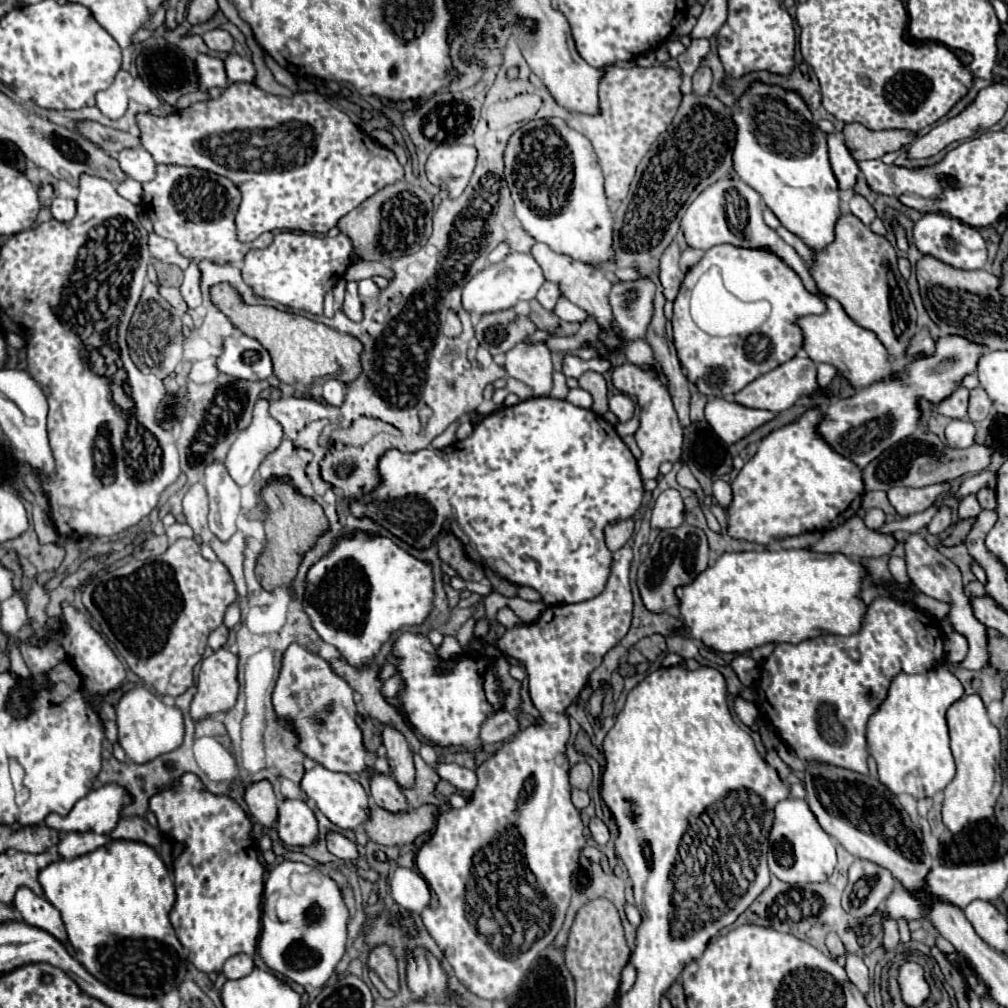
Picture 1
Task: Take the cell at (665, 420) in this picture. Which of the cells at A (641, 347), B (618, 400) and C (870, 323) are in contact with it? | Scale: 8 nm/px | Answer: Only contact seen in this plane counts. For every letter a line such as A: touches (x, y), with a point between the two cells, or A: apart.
A: touches (640, 366)
B: touches (632, 399)
C: apart

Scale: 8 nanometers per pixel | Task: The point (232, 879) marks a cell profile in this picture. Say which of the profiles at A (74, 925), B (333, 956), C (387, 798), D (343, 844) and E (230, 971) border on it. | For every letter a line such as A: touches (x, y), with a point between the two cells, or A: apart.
A: touches (170, 920)
B: touches (261, 912)
C: apart
D: apart
E: touches (234, 955)

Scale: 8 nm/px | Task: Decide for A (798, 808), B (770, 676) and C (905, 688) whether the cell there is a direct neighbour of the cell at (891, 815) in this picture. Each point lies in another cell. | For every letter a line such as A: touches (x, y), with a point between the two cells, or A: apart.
A: touches (818, 821)
B: touches (837, 765)
C: touches (885, 785)

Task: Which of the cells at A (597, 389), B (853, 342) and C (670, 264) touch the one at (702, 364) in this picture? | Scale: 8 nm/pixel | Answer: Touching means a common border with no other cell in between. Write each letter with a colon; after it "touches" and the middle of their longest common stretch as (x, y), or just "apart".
A: apart
B: touches (807, 315)
C: touches (680, 286)

